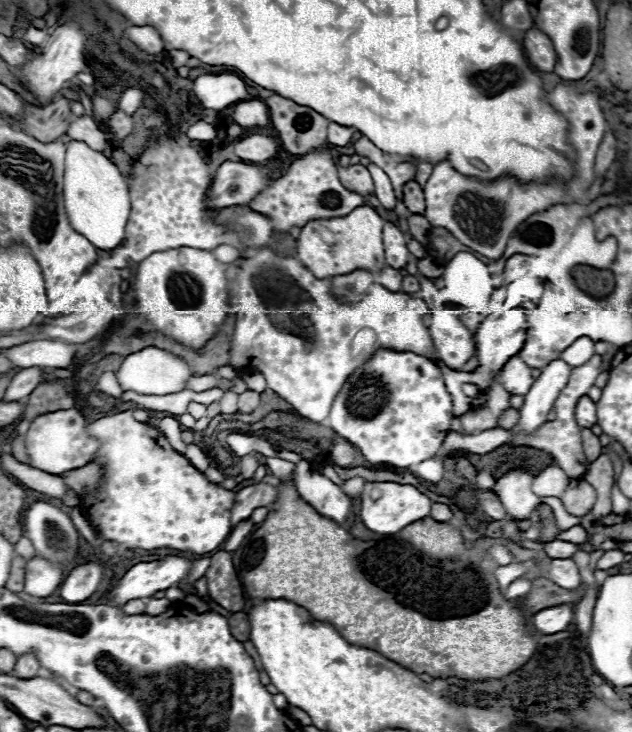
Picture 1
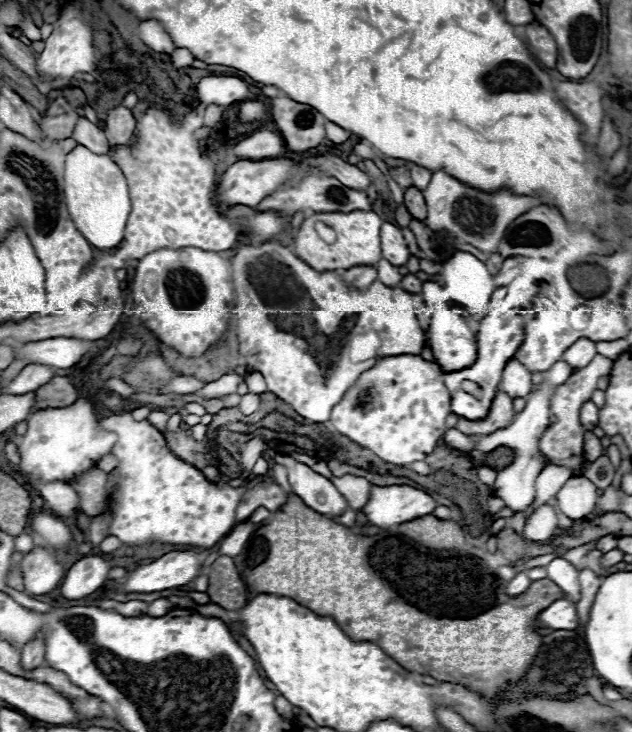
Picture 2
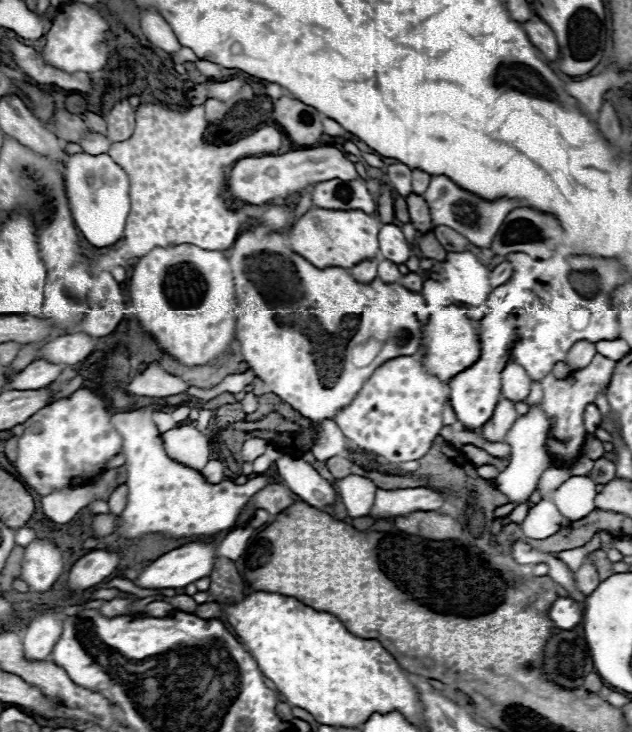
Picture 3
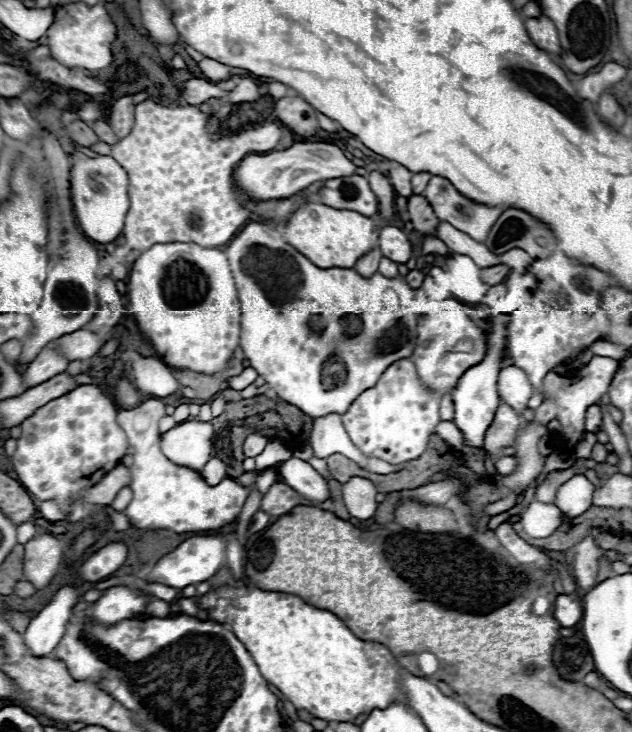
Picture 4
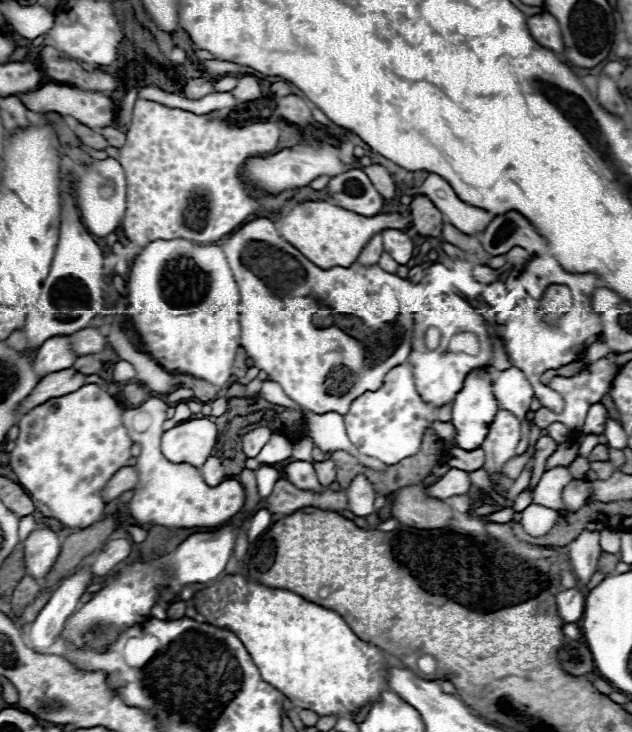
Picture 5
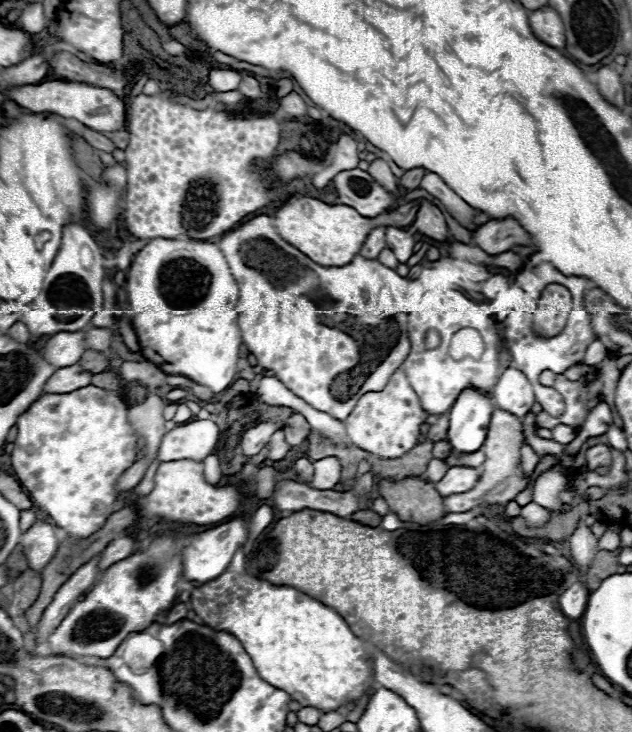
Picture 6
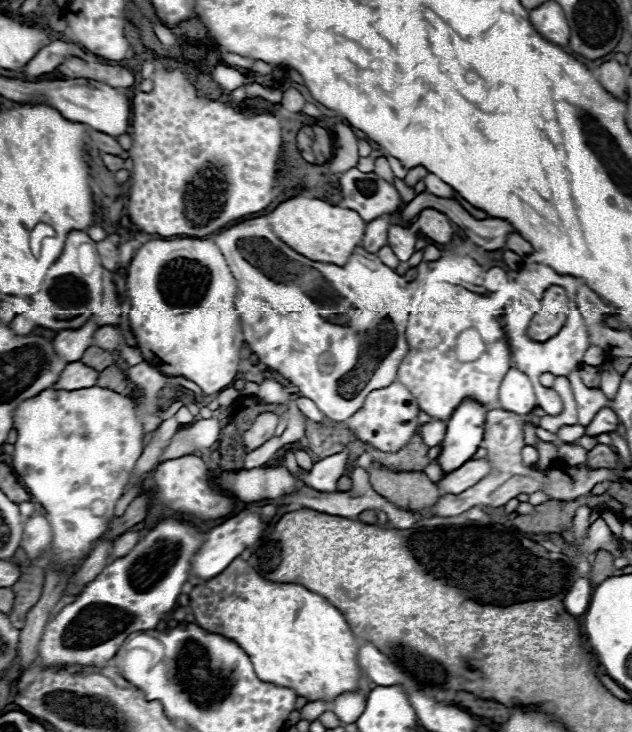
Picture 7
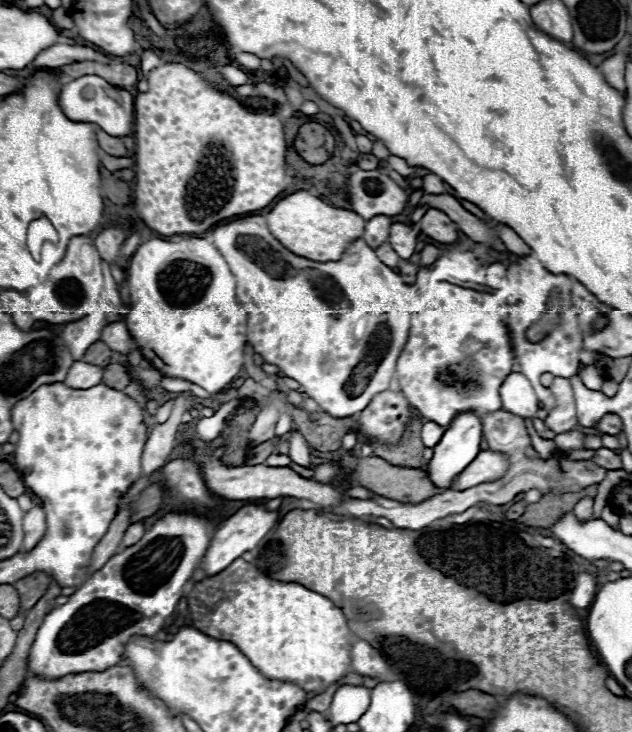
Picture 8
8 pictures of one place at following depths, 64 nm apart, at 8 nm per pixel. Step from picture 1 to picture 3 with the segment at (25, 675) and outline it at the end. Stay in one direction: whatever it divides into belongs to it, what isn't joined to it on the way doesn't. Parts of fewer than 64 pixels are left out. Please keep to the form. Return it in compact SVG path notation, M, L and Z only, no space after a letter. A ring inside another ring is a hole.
M48 612L40 614L24 632L24 656L28 662L38 662L46 660L48 654L52 652L54 642L60 638L60 618L62 612Z

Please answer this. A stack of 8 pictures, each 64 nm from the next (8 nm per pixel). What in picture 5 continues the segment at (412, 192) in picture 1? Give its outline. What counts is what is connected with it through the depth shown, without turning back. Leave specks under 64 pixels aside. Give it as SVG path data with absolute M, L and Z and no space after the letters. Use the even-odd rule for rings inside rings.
M414 196L410 202L410 210L412 210L412 226L418 230L418 234L434 238L440 236L442 214L426 196Z

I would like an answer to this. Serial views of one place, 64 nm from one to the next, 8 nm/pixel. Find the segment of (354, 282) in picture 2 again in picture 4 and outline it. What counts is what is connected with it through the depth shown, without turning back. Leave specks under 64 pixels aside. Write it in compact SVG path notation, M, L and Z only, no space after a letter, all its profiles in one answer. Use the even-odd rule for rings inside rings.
M374 248L372 252L368 252L366 256L362 256L362 258L356 262L354 270L356 270L360 276L370 278L372 274L376 274L376 272L378 272L378 262L380 262L380 258L382 258L380 248Z

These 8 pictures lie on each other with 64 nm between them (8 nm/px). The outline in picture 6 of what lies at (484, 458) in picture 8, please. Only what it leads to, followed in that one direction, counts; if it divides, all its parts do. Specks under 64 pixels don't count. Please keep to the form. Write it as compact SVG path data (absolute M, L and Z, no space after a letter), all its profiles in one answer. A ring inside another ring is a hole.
M454 466L446 472L446 476L436 482L436 492L440 496L452 496L452 494L462 494L468 492L470 488L476 486L478 476L480 476L482 468L464 468L464 466Z

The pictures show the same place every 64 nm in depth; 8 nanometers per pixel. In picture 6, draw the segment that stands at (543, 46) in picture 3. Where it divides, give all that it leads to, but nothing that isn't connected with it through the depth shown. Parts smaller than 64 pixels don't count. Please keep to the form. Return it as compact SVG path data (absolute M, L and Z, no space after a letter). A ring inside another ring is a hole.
M544 6L530 14L530 28L536 34L536 38L542 40L544 44L558 48L558 50L564 48L566 44L564 26L562 26L560 16L550 6Z

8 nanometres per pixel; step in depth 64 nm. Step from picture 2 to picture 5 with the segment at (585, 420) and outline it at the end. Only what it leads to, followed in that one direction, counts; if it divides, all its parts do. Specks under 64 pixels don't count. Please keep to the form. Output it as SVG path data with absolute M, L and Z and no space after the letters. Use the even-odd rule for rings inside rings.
M600 402L592 404L590 410L588 410L588 416L586 416L586 424L582 428L582 436L584 434L602 434L606 416L608 416L608 412L606 412L606 408Z

